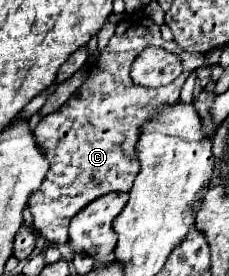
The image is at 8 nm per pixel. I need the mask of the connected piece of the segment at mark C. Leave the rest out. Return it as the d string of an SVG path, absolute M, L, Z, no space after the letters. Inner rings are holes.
M120 22L116 34L96 60L102 62L90 72L80 90L72 94L68 104L58 112L44 116L34 130L38 148L42 148L46 160L50 160L50 170L42 186L30 196L28 208L34 218L34 228L50 244L68 242L68 224L72 216L92 200L108 192L130 192L134 178L140 172L140 160L136 156L140 128L156 114L156 108L178 104L186 78L204 64L198 52L184 52L176 42L166 42L160 36L158 26L154 34L152 28L140 22L136 22L136 26ZM148 46L168 48L180 56L184 70L172 84L162 88L142 88L132 82L132 60Z

